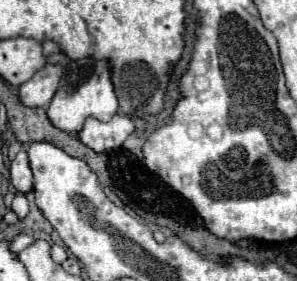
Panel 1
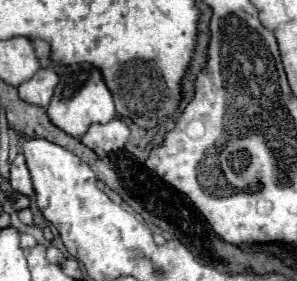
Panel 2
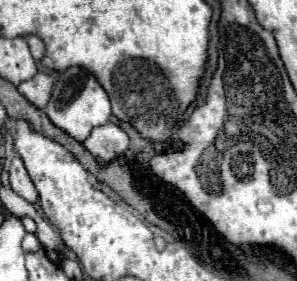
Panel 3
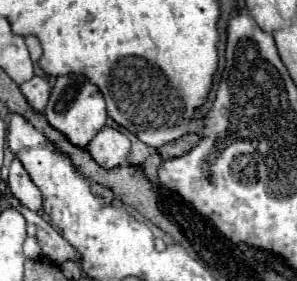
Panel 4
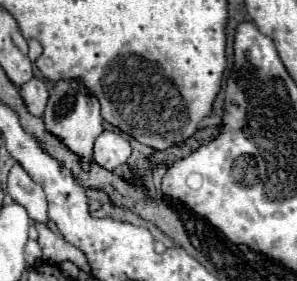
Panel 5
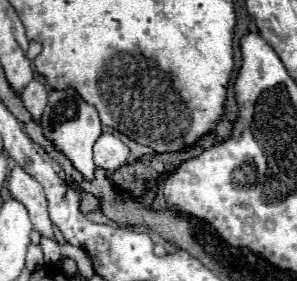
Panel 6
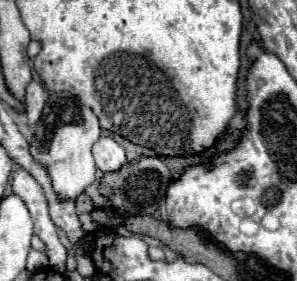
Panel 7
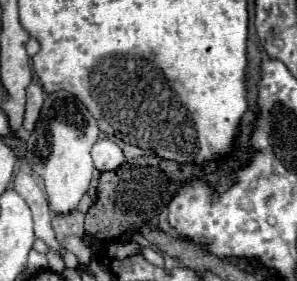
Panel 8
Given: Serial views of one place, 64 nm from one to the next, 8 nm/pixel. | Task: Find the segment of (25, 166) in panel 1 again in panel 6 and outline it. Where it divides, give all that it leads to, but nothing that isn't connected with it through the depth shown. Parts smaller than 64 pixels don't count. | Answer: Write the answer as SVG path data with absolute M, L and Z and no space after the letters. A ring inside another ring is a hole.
M16 166L10 172L8 188L10 188L10 194L26 206L26 210L30 214L30 220L34 224L34 230L40 232L40 236L44 236L44 238L56 240L54 226L48 218L44 188L30 174L26 174L20 166Z

